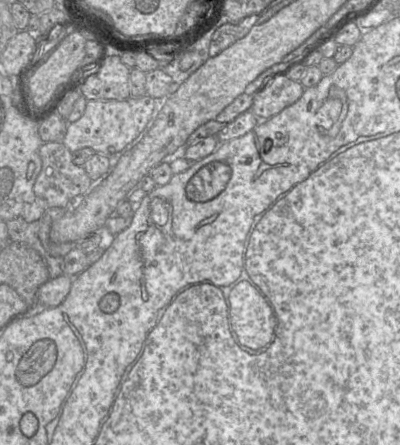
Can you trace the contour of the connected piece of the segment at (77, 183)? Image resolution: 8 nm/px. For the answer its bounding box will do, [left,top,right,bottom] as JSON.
[33,142,92,208]

